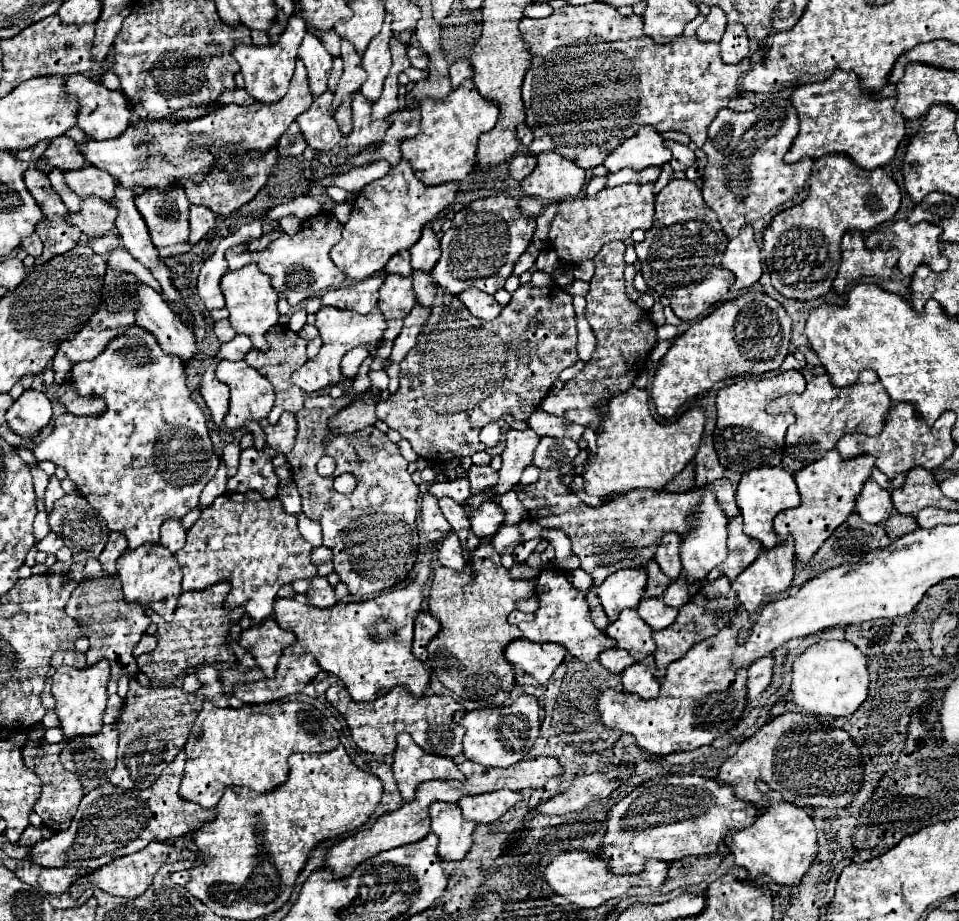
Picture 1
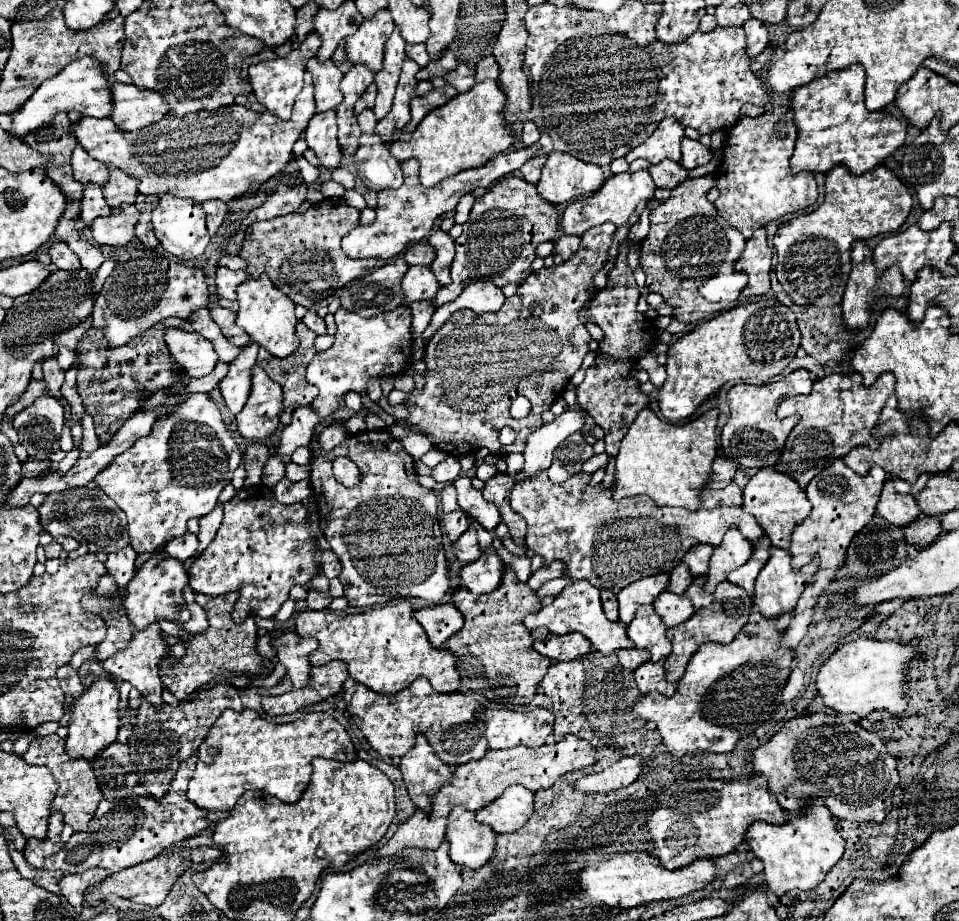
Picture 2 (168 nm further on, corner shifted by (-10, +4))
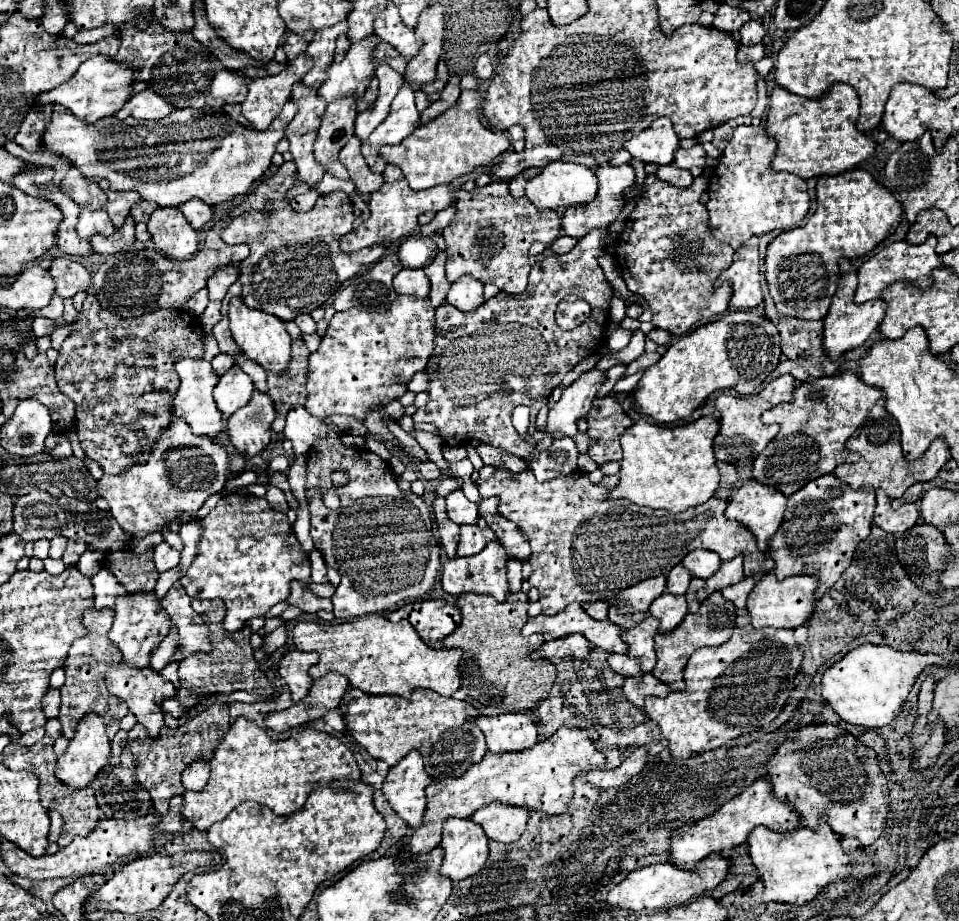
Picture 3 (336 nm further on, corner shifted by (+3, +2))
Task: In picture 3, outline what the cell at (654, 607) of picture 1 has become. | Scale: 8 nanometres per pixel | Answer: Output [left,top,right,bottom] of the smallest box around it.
[649,593,687,633]

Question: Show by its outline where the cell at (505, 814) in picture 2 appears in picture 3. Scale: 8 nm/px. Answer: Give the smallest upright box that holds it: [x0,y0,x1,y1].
[471,803,529,843]

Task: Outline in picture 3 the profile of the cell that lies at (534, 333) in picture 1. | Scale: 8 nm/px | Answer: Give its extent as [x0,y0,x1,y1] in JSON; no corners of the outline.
[413,231,613,459]

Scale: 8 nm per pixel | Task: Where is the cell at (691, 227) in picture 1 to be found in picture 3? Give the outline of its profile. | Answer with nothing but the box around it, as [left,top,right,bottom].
[615,175,733,335]

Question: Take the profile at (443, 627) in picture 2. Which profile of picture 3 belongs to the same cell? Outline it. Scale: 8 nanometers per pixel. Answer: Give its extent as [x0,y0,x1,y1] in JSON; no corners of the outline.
[405,599,461,647]

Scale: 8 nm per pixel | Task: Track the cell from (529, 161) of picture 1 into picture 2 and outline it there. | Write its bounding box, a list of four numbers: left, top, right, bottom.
[520,157,546,185]

